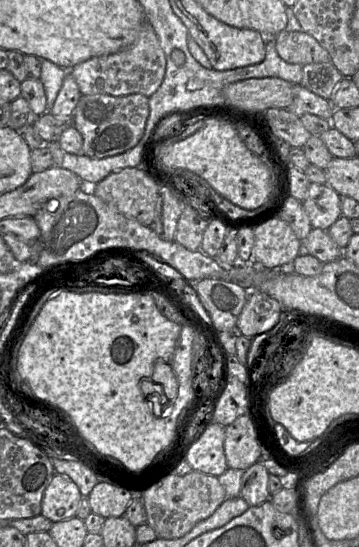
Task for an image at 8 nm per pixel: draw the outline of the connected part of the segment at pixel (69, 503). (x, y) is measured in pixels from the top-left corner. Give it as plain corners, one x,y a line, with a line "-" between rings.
55,473
44,491
41,515
52,522
75,517
82,497
73,480
65,474

